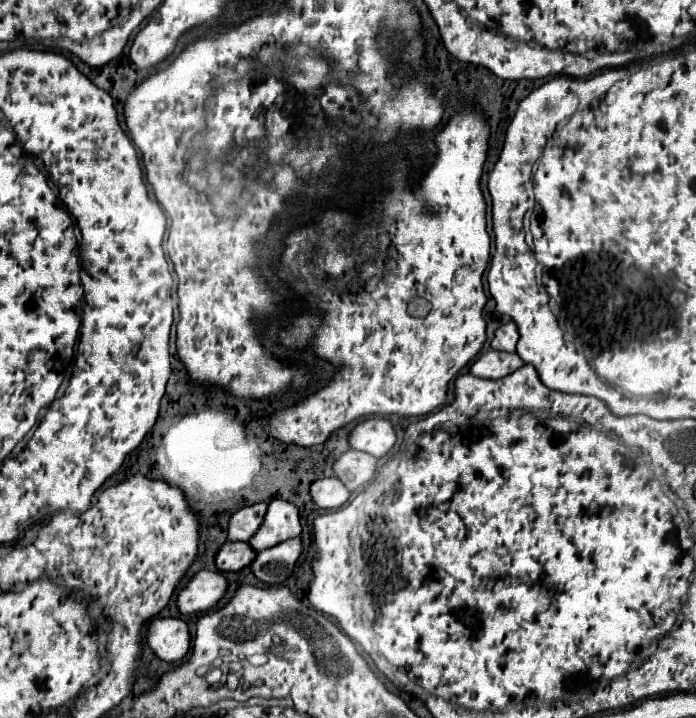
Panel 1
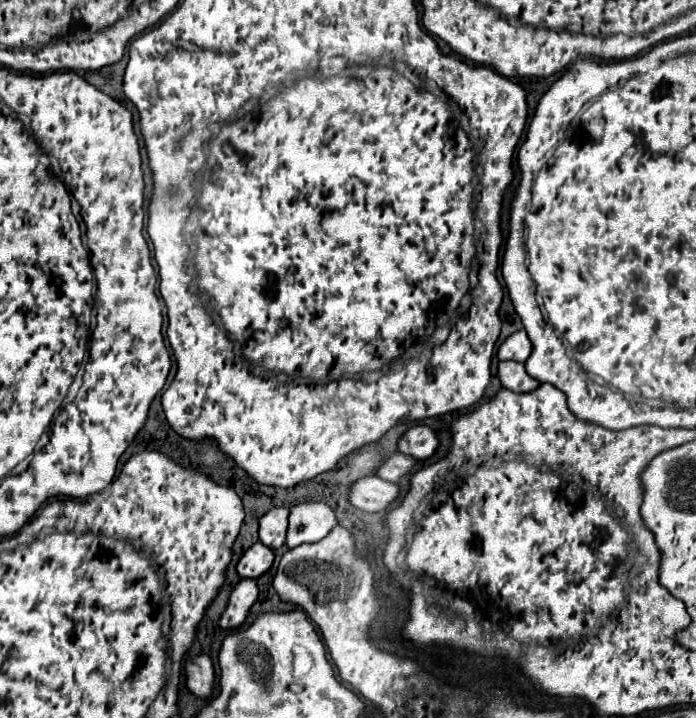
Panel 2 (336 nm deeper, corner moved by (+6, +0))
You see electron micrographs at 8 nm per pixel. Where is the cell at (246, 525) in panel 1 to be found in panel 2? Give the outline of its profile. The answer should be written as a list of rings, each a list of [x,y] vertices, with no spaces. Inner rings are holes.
[[[271,508],[261,520],[259,520],[259,540],[269,548],[279,548],[285,544],[285,532],[287,532],[287,518],[289,508]]]

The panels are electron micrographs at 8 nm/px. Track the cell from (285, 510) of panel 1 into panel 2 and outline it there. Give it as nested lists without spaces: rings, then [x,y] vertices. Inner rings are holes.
[[[305,502],[291,508],[287,546],[295,548],[305,542],[319,542],[337,526],[335,510],[325,502]]]

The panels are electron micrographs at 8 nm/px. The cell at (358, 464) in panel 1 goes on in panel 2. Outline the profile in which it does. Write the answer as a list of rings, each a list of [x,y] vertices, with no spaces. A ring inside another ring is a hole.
[[[393,454],[391,458],[387,458],[387,462],[377,470],[379,478],[387,480],[387,482],[399,482],[401,476],[409,474],[413,464],[417,460],[413,456],[407,456],[407,454]]]

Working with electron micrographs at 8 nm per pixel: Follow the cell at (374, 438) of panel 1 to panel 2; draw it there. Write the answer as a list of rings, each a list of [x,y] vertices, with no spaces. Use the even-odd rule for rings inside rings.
[[[429,426],[411,428],[399,440],[399,452],[411,454],[417,460],[431,458],[437,448],[439,448],[439,438],[437,438],[435,430],[431,430]]]

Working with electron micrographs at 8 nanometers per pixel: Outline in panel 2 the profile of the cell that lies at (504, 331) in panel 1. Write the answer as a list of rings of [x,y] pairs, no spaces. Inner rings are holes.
[[[519,330],[511,334],[499,348],[499,360],[515,360],[515,362],[525,362],[533,352],[531,340],[527,338],[525,330]]]

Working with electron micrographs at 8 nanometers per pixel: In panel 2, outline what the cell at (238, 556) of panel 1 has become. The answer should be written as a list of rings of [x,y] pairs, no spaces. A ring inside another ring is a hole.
[[[257,542],[241,556],[241,560],[237,564],[237,572],[241,578],[259,578],[273,566],[273,560],[275,560],[273,550],[267,548],[265,544]]]

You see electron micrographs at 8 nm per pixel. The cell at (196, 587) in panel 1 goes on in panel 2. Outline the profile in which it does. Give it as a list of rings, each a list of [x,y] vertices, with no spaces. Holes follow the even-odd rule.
[[[241,580],[229,598],[229,606],[225,610],[225,614],[221,616],[219,626],[223,630],[237,630],[243,626],[243,622],[247,620],[253,604],[257,602],[259,596],[259,588],[255,580]]]

